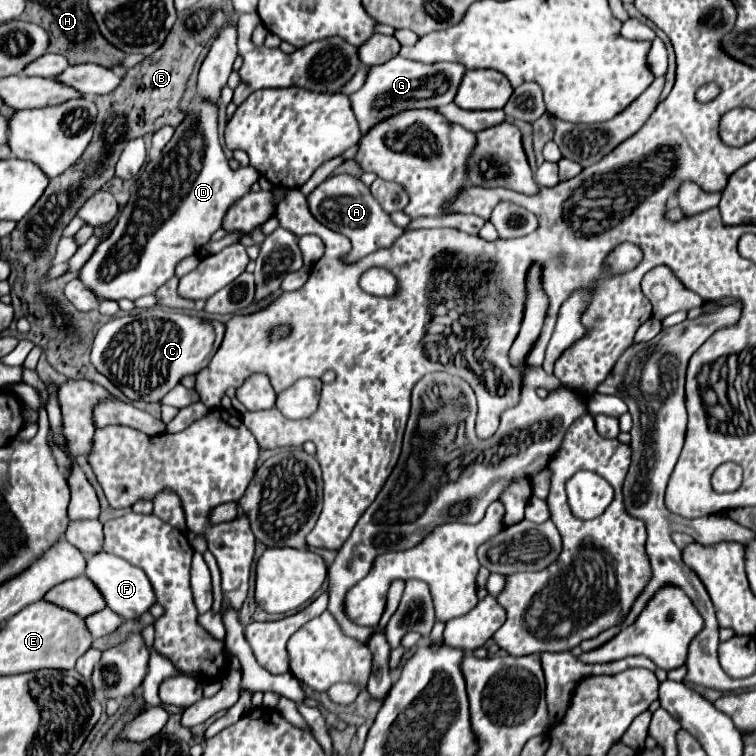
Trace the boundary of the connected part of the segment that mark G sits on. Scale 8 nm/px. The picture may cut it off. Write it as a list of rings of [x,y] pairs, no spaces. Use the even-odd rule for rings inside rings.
[[[395,56],[381,66],[373,66],[369,70],[365,86],[349,96],[361,132],[367,132],[371,124],[391,116],[391,112],[401,112],[403,108],[439,108],[453,102],[465,70],[467,68],[457,62],[423,64],[401,56]]]

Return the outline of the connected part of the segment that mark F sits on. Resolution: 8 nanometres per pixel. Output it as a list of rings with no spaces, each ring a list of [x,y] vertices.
[[[107,552],[87,556],[85,574],[87,574],[89,580],[95,582],[97,588],[103,590],[103,598],[107,600],[107,608],[111,608],[113,612],[117,612],[125,620],[135,620],[135,618],[143,616],[145,612],[149,612],[149,608],[153,604],[157,604],[155,590],[153,590],[151,582],[147,580],[147,576],[141,572],[141,568],[127,564],[125,560],[121,560],[117,556],[111,556]]]

